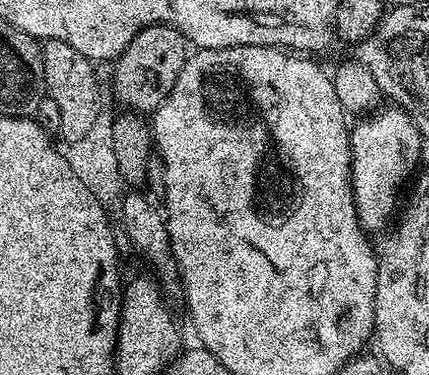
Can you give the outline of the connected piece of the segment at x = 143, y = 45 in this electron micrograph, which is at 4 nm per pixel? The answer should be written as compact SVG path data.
M147 26L145 30L137 32L134 40L130 40L130 44L120 53L120 57L115 59L116 71L112 74L112 94L129 111L139 112L144 116L151 115L164 103L166 96L174 88L174 84L189 57L189 43L180 31L175 30L172 26Z

